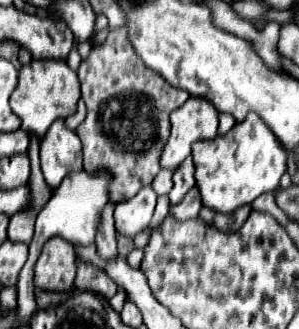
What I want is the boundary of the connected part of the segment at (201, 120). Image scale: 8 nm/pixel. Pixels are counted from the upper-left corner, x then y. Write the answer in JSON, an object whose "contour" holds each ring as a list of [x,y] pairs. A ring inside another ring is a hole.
{"contour":[[[191,97],[185,105],[171,113],[171,135],[163,147],[159,165],[163,169],[175,171],[189,155],[191,145],[203,139],[217,137],[217,115],[207,101]]]}

